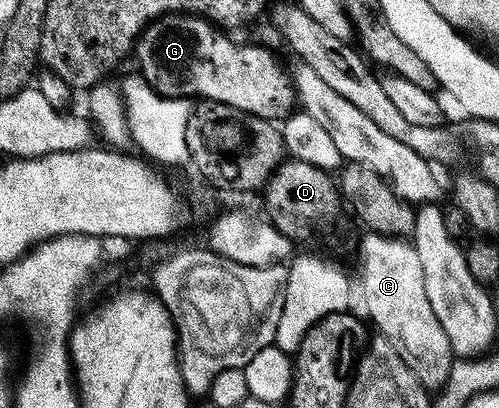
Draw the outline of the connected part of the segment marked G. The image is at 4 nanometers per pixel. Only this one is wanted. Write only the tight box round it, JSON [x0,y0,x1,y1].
[133,16,297,120]

